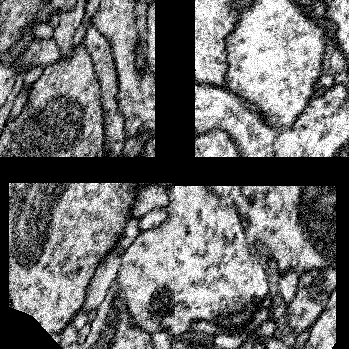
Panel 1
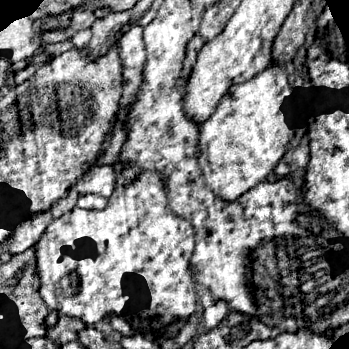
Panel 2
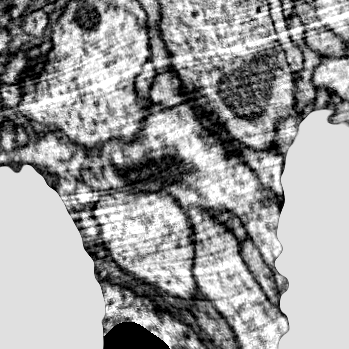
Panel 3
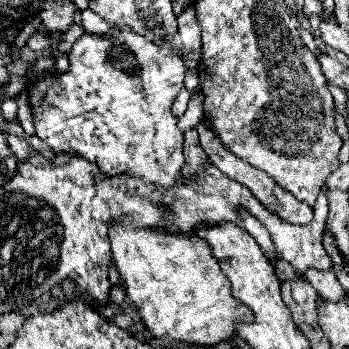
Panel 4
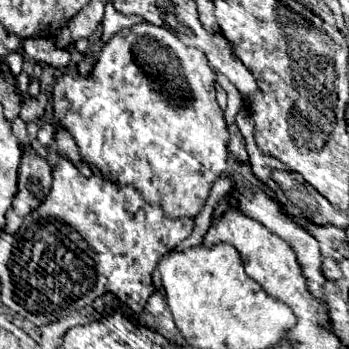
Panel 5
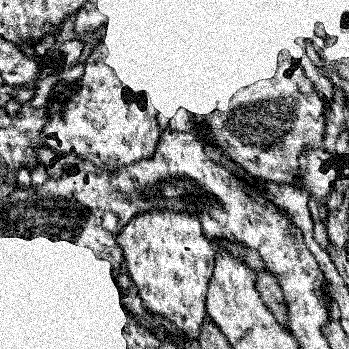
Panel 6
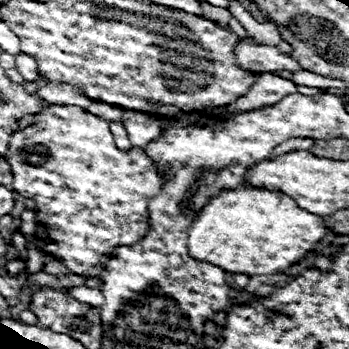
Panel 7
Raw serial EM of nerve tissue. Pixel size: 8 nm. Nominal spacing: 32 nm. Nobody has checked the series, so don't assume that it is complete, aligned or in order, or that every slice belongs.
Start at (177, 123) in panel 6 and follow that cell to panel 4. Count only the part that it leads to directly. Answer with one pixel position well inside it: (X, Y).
(195, 110)

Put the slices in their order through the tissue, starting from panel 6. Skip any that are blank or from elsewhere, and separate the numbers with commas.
6, 3, 7, 2, 1, 4, 5

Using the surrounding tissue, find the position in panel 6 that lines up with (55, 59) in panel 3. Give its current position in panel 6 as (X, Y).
(85, 85)

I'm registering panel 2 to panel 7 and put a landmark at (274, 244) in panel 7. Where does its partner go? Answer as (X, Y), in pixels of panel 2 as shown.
(266, 124)

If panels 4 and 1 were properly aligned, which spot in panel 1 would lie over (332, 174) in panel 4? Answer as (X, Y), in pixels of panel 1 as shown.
(56, 58)

